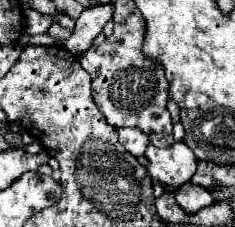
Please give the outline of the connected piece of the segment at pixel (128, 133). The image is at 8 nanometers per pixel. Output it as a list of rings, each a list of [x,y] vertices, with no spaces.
[[[118,128],[118,134],[120,134],[120,142],[132,156],[136,158],[144,156],[150,140],[140,128]]]

